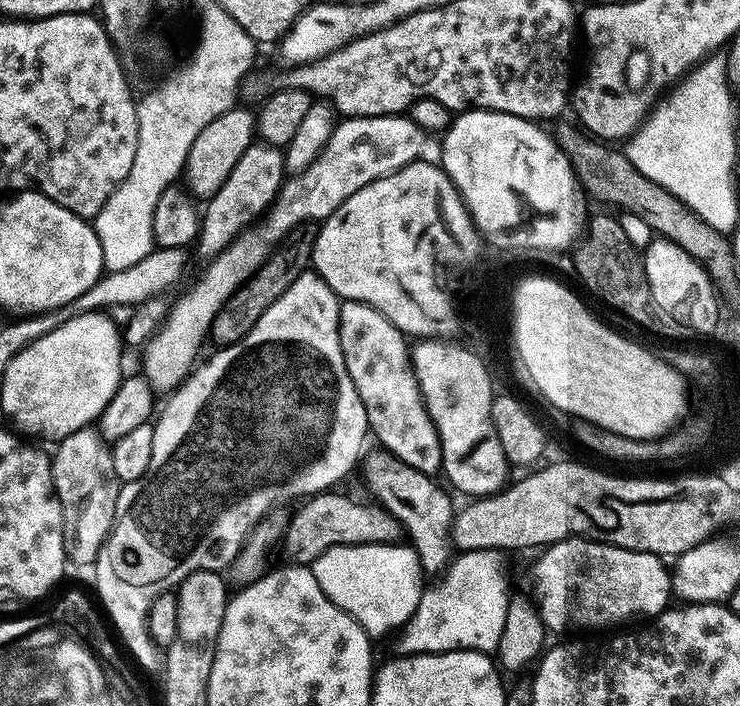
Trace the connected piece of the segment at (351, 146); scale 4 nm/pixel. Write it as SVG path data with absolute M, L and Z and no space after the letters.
M408 114L398 116L349 116L341 119L333 127L324 148L314 157L313 161L291 178L285 179L284 183L280 185L280 191L276 193L276 199L272 201L268 210L255 223L245 228L240 235L234 237L221 252L205 263L208 265L205 266L204 273L173 302L172 309L169 310L168 317L164 320L164 325L161 328L160 326L157 327L148 336L142 348L144 350L142 375L148 381L153 393L171 394L184 383L188 373L197 363L198 357L196 355L199 354L200 347L203 346L204 340L206 344L209 339L211 324L220 308L263 266L264 261L271 255L273 249L281 243L281 240L289 232L295 230L300 224L324 221L327 216L334 214L334 210L338 210L338 206L342 206L342 202L346 202L346 198L350 198L350 194L362 190L362 186L366 186L383 176L388 176L402 166L421 159L423 152L420 151L424 148L424 140L426 140L426 134Z

